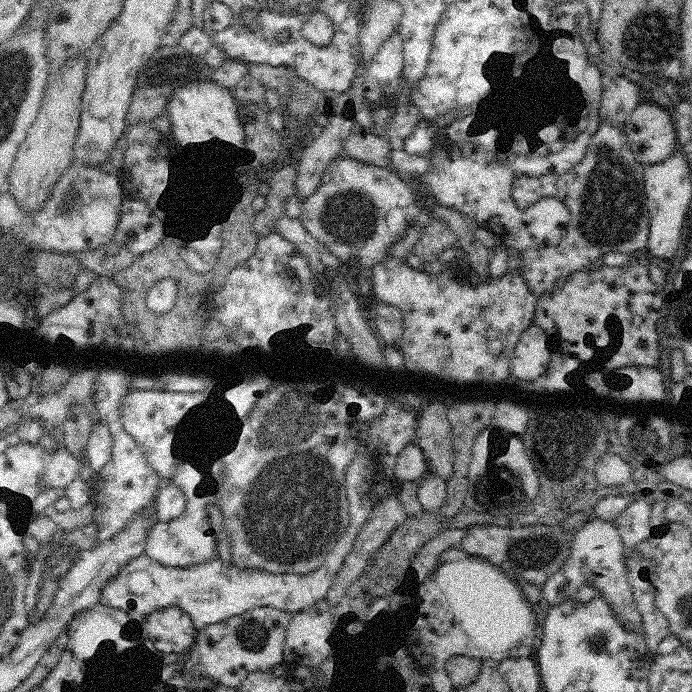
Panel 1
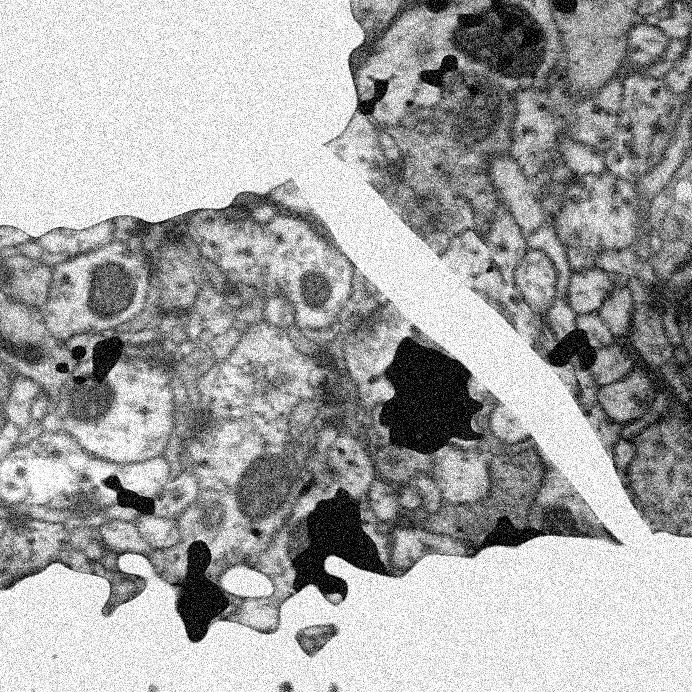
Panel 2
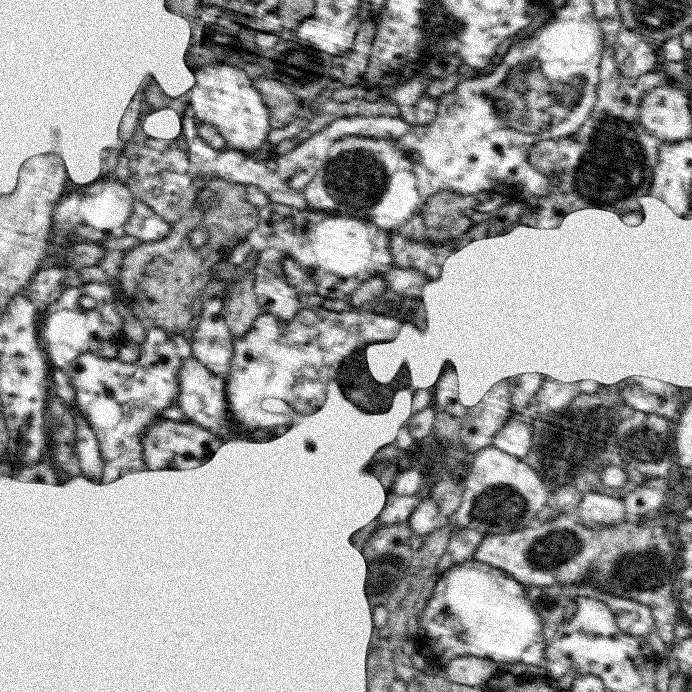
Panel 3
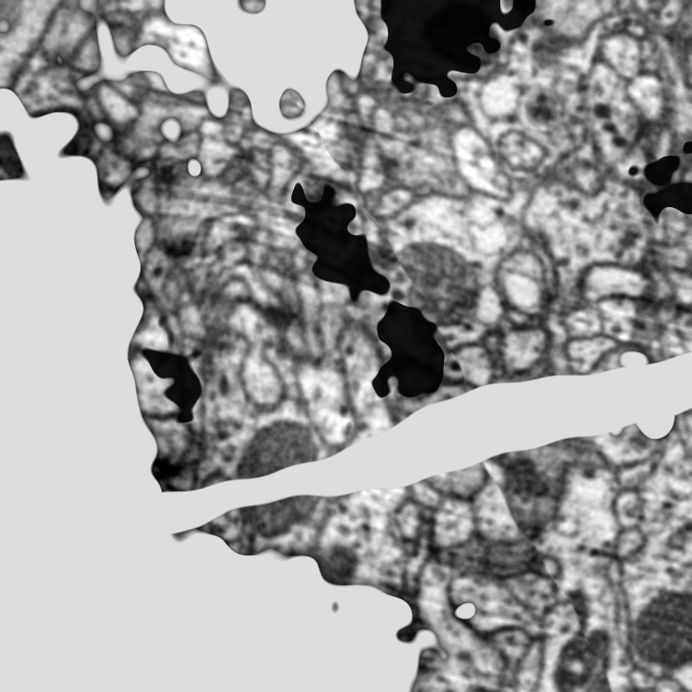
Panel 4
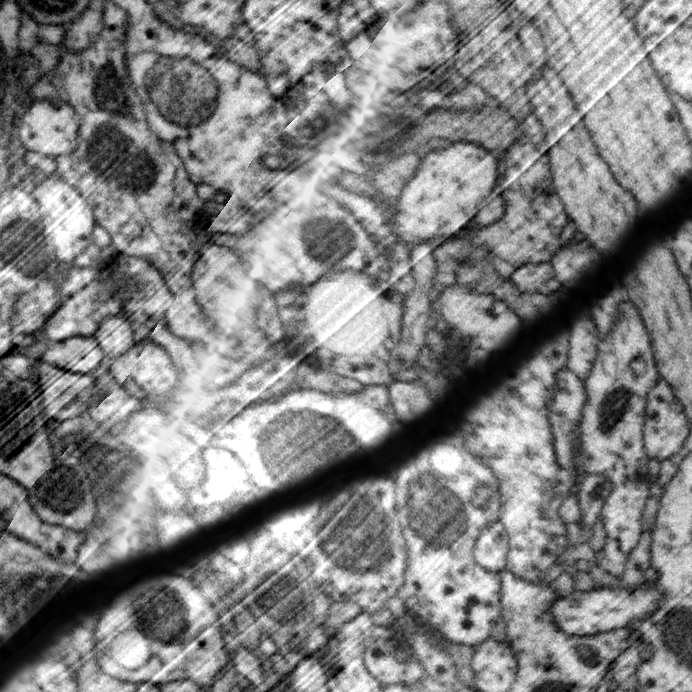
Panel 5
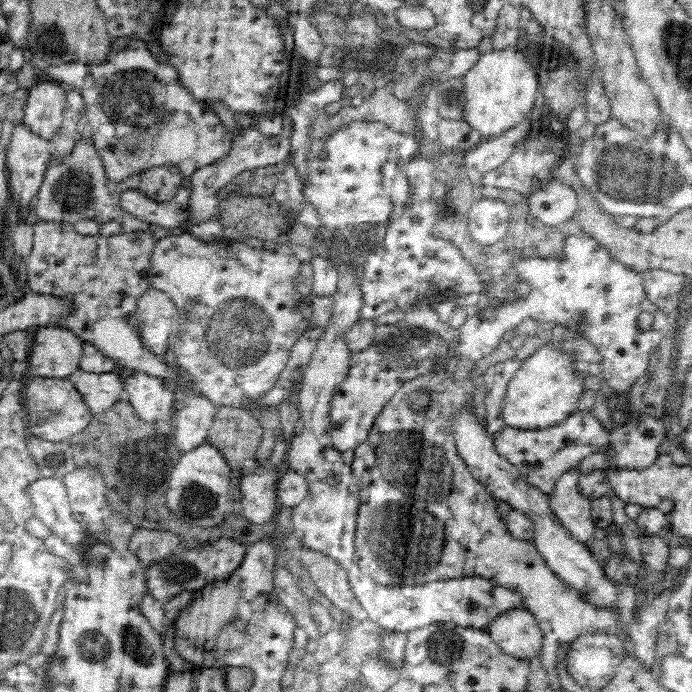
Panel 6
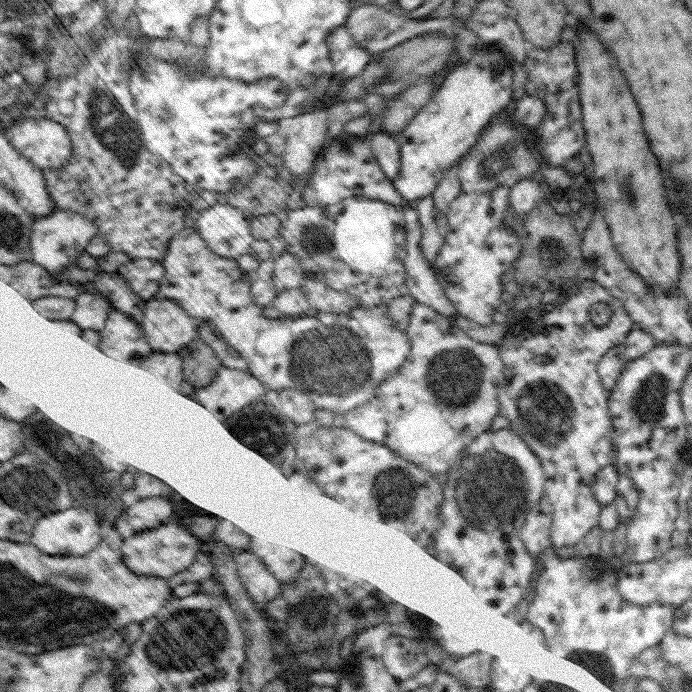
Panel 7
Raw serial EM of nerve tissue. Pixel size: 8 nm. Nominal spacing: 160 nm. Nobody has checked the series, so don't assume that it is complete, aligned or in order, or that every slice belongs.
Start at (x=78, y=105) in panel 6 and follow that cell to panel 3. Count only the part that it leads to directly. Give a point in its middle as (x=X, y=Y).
(x=636, y=56)

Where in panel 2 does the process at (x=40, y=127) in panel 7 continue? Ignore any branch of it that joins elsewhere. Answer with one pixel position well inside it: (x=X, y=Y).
(x=648, y=46)

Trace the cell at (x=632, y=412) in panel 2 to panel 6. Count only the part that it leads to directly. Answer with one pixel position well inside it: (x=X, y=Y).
(x=55, y=411)

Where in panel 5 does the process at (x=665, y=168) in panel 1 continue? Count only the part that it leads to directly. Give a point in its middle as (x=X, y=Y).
(x=68, y=222)

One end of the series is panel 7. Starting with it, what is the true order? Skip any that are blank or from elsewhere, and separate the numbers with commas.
7, 5, 3, 1, 6, 4, 2

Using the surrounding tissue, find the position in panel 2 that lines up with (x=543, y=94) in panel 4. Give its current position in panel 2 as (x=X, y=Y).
(x=576, y=94)

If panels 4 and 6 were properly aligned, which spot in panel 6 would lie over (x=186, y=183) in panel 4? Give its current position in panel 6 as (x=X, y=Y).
(x=503, y=220)

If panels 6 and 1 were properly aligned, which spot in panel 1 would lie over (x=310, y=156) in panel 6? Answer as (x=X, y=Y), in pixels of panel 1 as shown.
(x=378, y=173)

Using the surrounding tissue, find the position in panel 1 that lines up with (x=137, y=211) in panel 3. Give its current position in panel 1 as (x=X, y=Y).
(x=136, y=219)

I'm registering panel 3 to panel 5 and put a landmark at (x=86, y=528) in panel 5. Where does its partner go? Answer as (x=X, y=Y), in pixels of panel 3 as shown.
(x=622, y=474)

